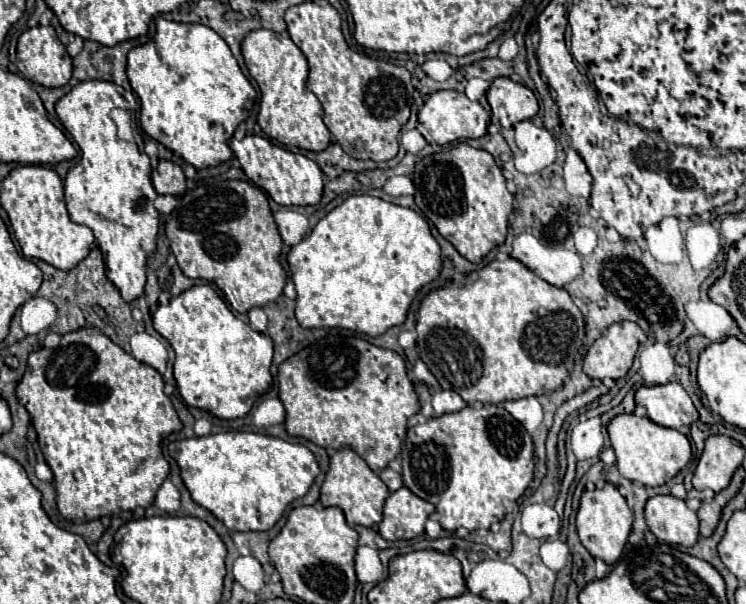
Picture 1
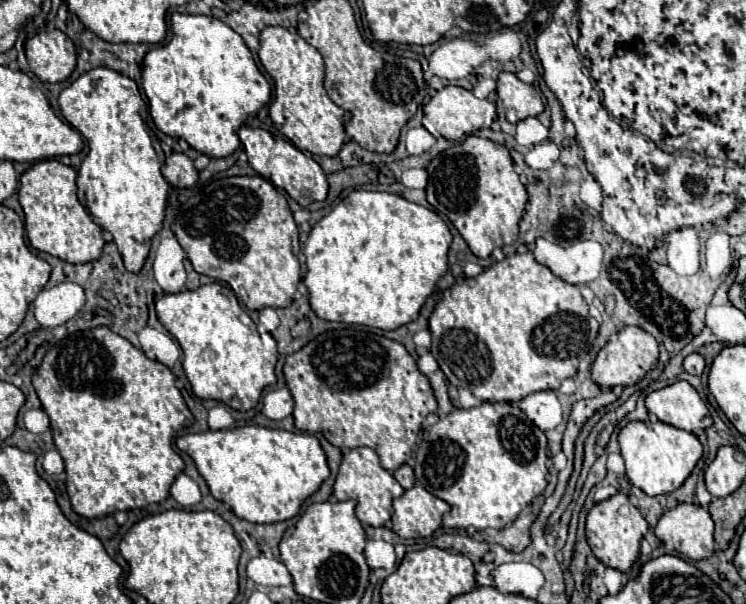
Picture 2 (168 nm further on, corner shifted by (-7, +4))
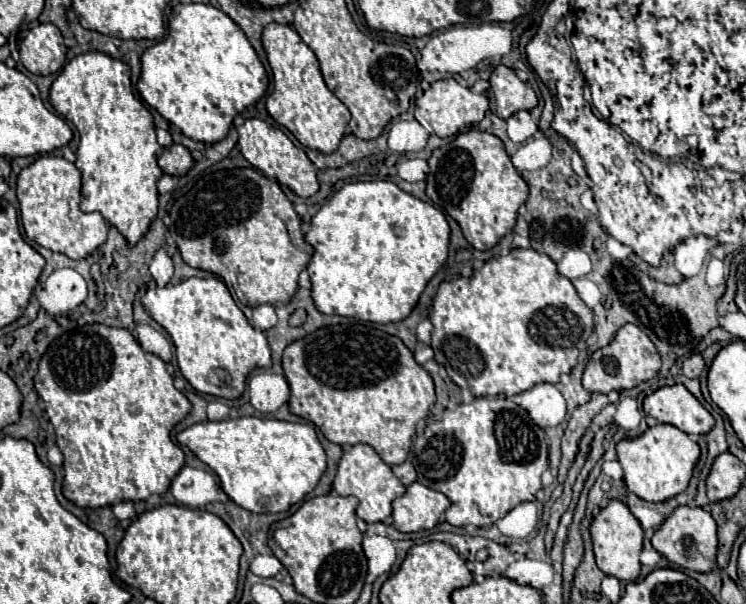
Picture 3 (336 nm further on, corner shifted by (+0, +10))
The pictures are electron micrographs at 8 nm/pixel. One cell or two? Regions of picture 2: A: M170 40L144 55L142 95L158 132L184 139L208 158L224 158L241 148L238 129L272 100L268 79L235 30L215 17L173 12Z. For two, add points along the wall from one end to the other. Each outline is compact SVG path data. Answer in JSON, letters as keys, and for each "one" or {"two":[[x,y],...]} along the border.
{"A":"one"}

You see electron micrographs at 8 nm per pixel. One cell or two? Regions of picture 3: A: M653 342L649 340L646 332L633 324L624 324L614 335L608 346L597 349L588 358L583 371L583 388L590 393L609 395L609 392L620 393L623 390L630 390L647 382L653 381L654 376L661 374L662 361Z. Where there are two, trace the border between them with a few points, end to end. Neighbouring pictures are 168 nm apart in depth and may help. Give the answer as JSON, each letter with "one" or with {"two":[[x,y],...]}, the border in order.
{"A":"one"}

